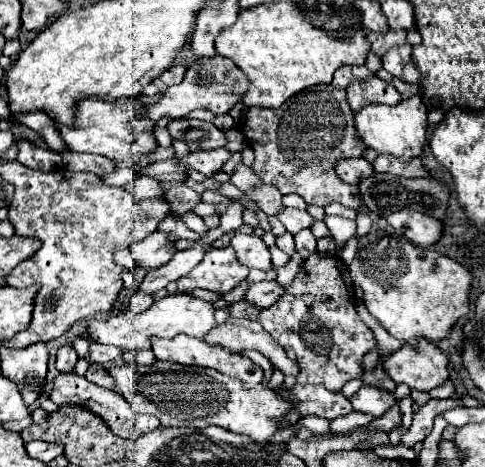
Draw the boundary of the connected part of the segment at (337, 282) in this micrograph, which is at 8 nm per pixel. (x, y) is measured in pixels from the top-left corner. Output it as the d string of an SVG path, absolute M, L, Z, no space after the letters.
M312 253L304 263L298 275L290 285L284 285L282 297L266 307L260 309L258 321L262 327L272 335L272 339L284 347L284 349L294 349L296 361L304 367L310 369L310 373L322 373L322 381L310 381L310 383L320 383L330 391L340 391L346 381L358 377L362 373L362 355L374 349L374 333L364 325L364 321L358 317L356 307L354 307L354 289L350 281L350 273L346 263L332 255L332 253Z

